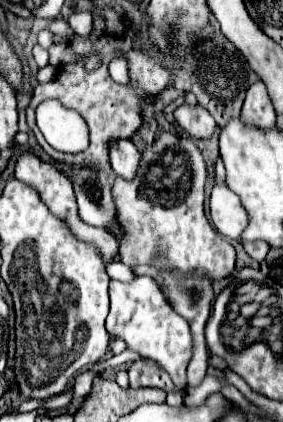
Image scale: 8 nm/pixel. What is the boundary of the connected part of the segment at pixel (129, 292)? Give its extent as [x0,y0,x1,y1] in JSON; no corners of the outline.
[107,277,191,391]

